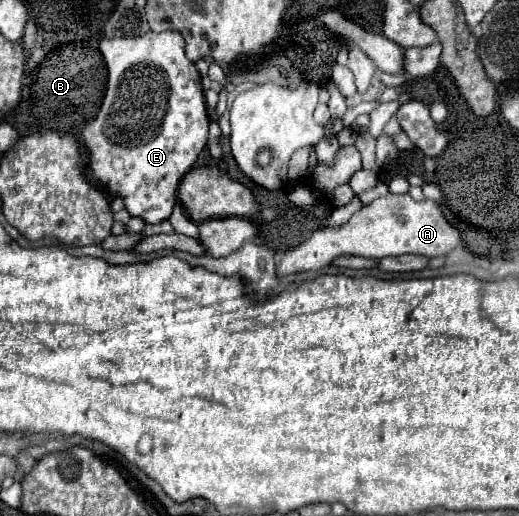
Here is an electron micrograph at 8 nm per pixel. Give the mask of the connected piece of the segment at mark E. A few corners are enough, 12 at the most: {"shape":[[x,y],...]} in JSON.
{"shape":[[180,33],[102,39],[88,175],[170,217],[206,145]]}

